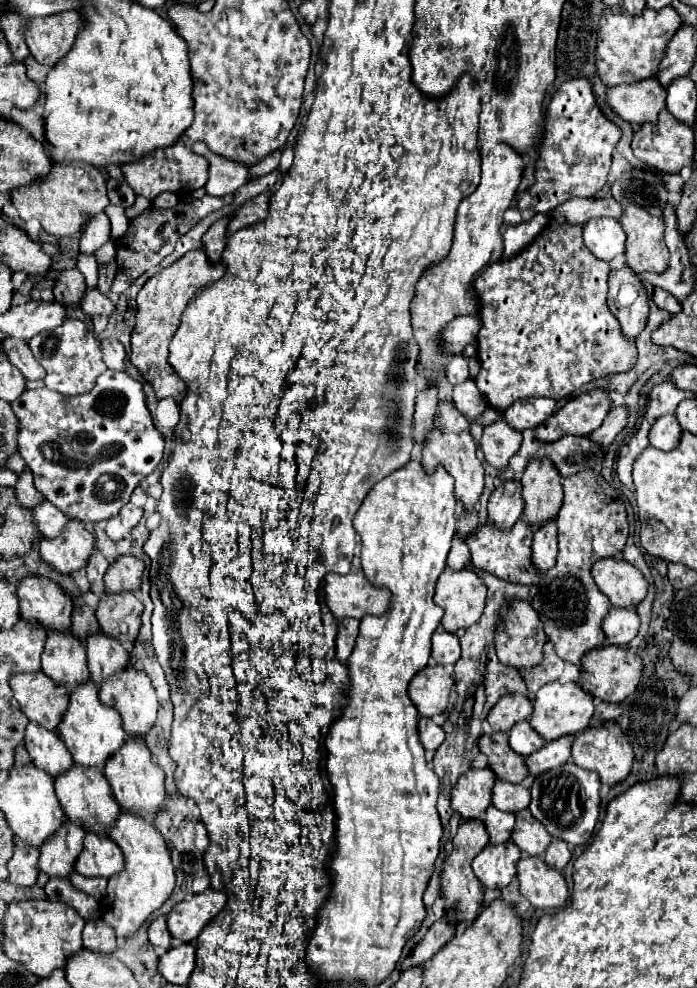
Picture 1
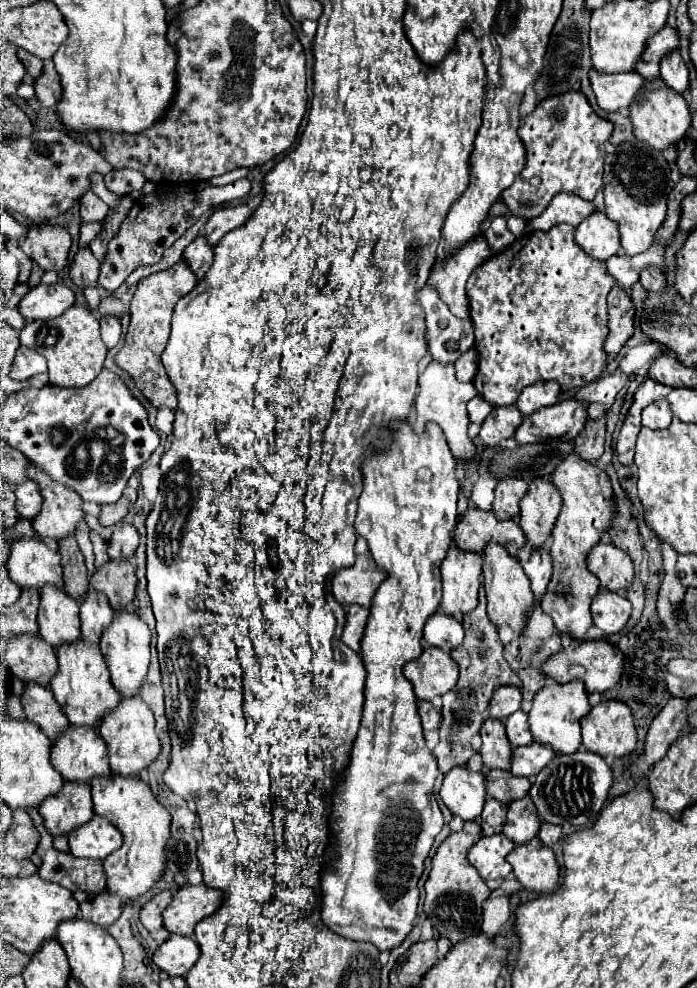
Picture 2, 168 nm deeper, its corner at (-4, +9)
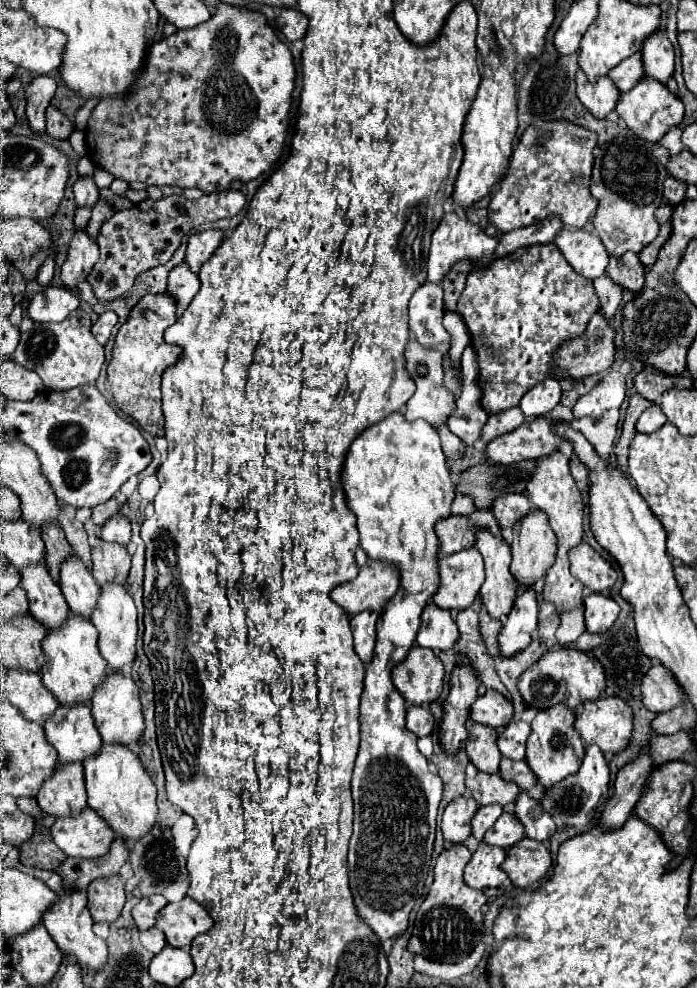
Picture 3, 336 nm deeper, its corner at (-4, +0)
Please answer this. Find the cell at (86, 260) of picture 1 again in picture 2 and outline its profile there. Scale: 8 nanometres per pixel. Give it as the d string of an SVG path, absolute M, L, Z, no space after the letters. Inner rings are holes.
M82 223L80 225L80 245L88 245L94 235L100 233L100 223Z

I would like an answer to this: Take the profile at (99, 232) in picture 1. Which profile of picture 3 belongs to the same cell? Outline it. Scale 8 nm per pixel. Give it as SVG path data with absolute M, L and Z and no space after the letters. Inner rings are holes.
M78 178L78 182L74 184L74 196L76 196L78 206L94 208L96 200L98 200L98 188L96 188L94 180L92 178Z

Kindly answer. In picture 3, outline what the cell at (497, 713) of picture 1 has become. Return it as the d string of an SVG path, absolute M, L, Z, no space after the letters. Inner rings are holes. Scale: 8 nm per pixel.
M486 690L486 694L472 704L470 716L478 724L492 726L492 728L504 728L514 716L514 706L500 692Z

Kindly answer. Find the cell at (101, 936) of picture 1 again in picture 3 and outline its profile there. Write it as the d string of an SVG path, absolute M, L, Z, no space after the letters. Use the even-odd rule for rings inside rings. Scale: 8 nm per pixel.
M120 876L96 880L88 886L88 910L94 922L112 922L124 908L124 884Z

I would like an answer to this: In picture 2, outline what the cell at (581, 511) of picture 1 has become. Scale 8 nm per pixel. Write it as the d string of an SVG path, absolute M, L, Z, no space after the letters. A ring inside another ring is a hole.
M570 453L556 465L550 473L550 481L556 485L562 497L562 511L558 515L556 527L552 529L552 579L548 583L548 591L542 599L542 611L552 617L558 631L568 631L576 639L582 639L586 629L590 629L592 615L590 603L592 597L598 593L598 579L586 567L586 553L592 545L600 541L600 535L610 527L614 517L614 501L612 501L612 487L606 473L592 465L584 463L576 453Z

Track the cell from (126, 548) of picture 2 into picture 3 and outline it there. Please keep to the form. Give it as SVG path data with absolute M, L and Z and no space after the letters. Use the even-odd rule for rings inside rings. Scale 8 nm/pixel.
M112 516L112 520L108 520L102 526L102 540L110 542L110 544L120 544L120 546L128 546L130 544L130 522L124 516Z

